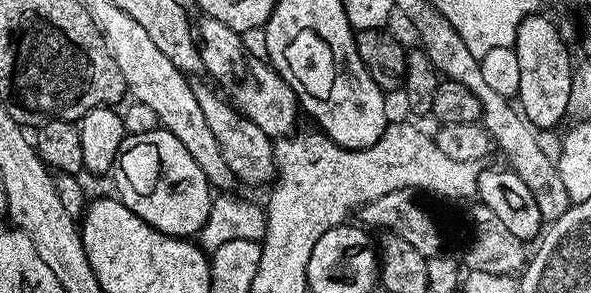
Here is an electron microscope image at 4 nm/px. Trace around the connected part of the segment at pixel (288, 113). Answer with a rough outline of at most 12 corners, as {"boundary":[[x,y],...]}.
{"boundary":[[202,16],[201,64],[268,137],[292,134],[299,102],[241,34]]}

